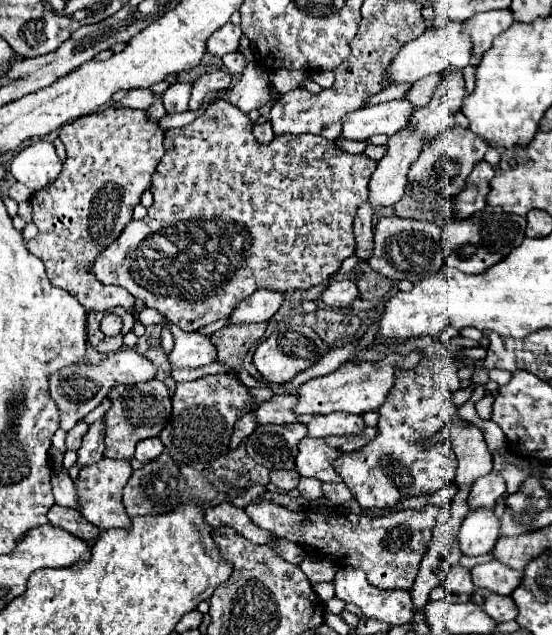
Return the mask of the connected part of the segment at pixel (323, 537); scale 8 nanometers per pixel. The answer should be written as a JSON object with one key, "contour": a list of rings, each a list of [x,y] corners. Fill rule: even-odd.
{"contour":[[[254,499],[246,507],[248,517],[262,529],[276,533],[298,545],[308,545],[312,551],[328,557],[336,567],[364,569],[368,581],[378,589],[412,589],[420,569],[420,561],[428,551],[432,529],[442,513],[440,505],[424,505],[422,509],[396,511],[386,517],[368,517],[336,511],[322,515],[308,507],[298,513],[266,499]]]}

